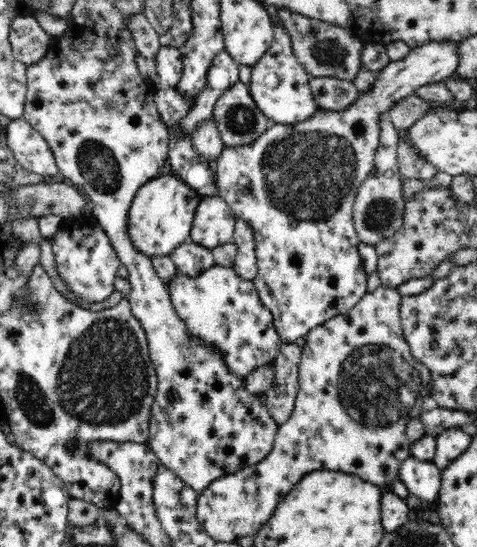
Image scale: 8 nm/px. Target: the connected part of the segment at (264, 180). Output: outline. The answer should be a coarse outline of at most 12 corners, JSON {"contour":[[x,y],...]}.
{"contour":[[390,62],[352,107],[216,157],[283,343],[367,294],[352,220],[378,117],[458,71]]}

